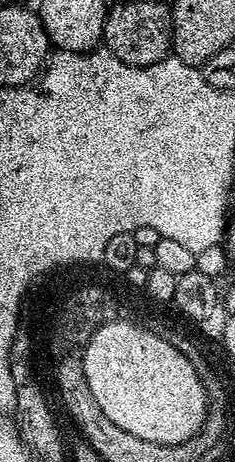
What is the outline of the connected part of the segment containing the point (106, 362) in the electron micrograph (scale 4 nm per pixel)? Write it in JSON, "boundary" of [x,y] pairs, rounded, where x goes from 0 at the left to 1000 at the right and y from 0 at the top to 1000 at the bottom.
{"boundary":[[[519,695],[438,699],[353,766],[357,814],[438,883],[434,898],[536,935],[672,963],[762,963],[834,946],[881,890],[851,814],[715,736],[655,725],[617,703]]]}

